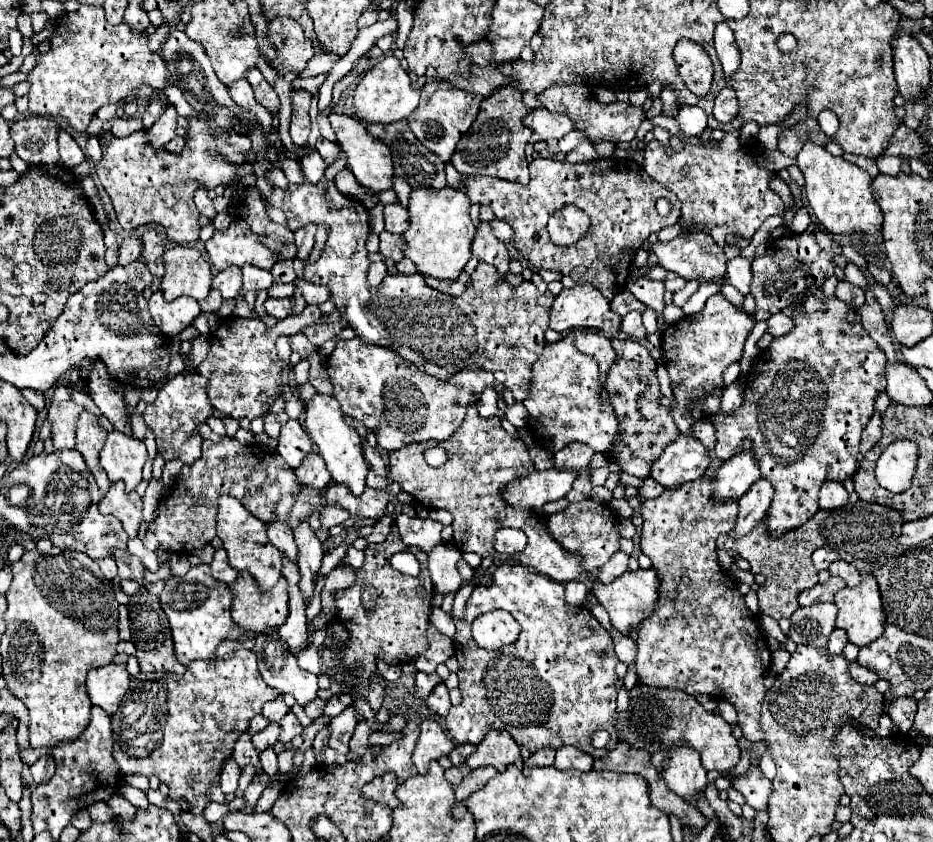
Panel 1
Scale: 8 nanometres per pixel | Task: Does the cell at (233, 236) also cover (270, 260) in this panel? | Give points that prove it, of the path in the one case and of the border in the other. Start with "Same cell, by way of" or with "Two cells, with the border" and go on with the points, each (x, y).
Same cell, by way of (230, 240)

